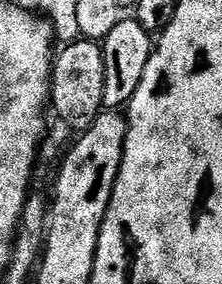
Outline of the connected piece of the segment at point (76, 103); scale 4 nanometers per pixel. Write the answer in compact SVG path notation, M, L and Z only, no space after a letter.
M79 38L57 53L51 67L51 107L75 131L81 134L92 126L103 111L104 58L97 41Z

